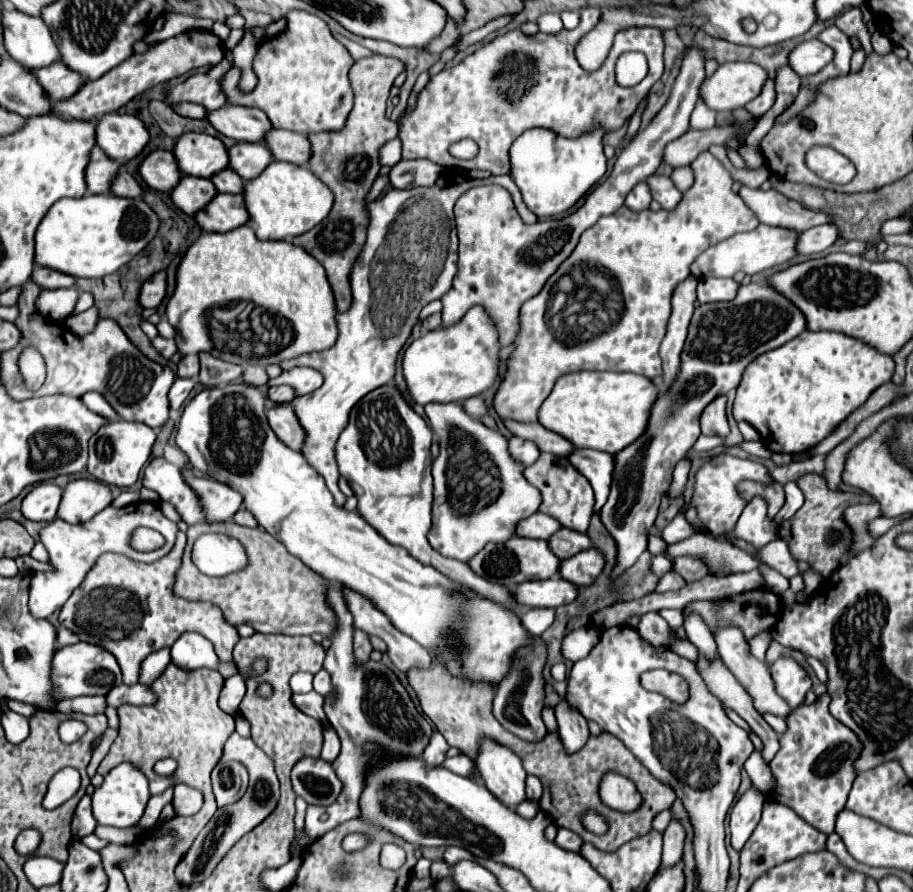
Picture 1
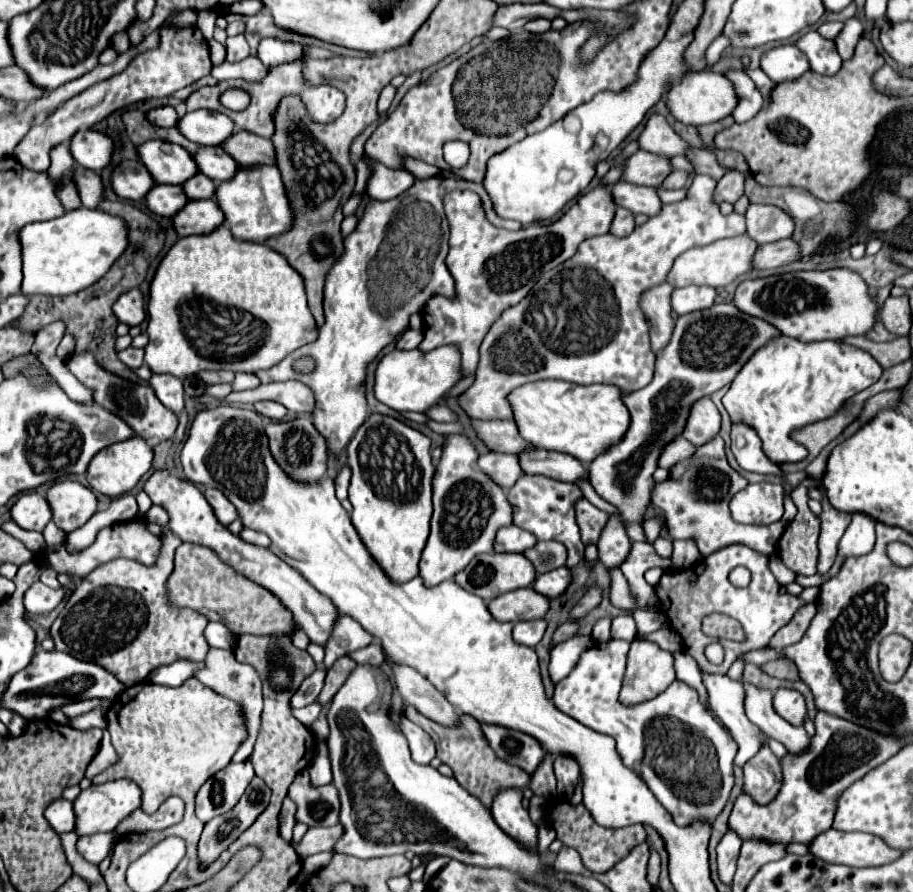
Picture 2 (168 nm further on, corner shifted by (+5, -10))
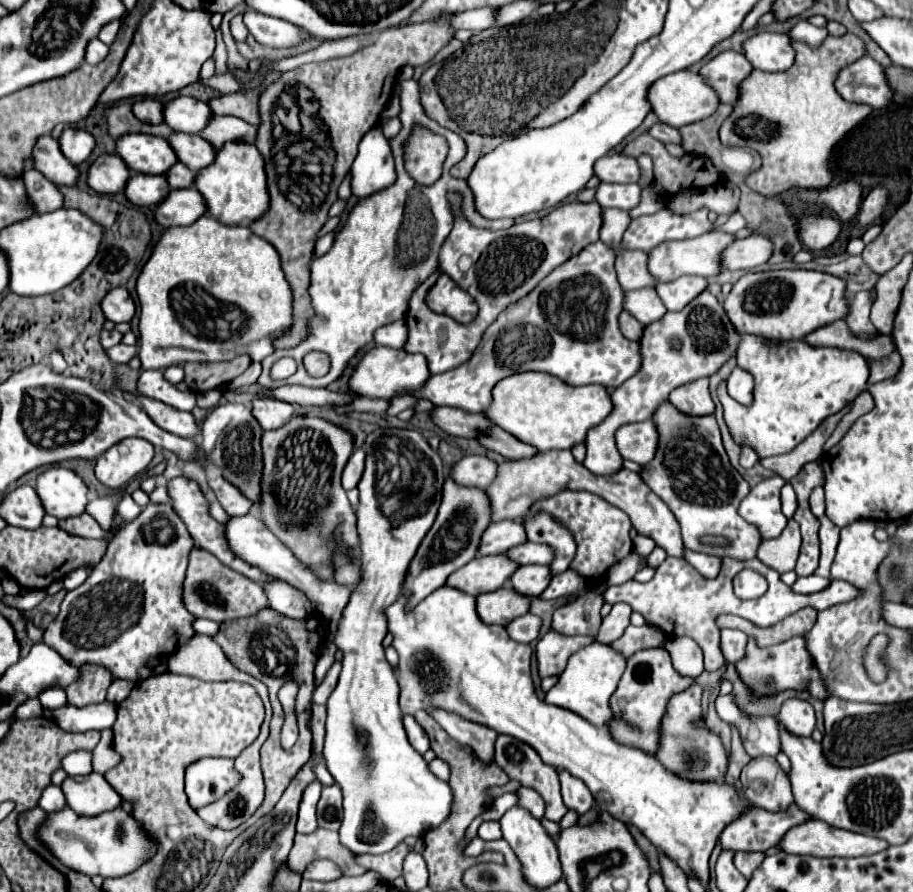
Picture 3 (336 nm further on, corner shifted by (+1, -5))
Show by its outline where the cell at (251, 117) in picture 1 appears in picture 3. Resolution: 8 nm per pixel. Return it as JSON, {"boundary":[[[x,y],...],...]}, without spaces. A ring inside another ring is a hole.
{"boundary":[[[177,97],[165,103],[163,115],[165,115],[165,123],[171,129],[177,129],[189,135],[201,133],[213,117],[209,105],[195,97]]]}

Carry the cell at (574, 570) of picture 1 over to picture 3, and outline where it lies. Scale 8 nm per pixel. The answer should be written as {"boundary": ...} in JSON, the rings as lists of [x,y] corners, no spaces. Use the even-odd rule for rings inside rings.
{"boundary":[[[525,565],[511,577],[511,587],[527,597],[541,595],[551,583],[551,569],[545,565]]]}

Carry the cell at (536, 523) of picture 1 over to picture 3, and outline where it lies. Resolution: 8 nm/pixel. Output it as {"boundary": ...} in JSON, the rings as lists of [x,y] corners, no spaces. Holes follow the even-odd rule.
{"boundary":[[[503,519],[503,521],[493,523],[483,533],[479,553],[481,555],[499,555],[499,553],[505,553],[525,541],[527,541],[527,535],[523,531],[523,525],[519,521]]]}

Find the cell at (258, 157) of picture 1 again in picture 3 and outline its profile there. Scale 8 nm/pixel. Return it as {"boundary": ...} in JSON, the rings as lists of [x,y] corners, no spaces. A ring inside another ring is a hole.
{"boundary":[[[175,133],[173,137],[169,137],[169,141],[171,141],[171,145],[175,145],[179,161],[185,163],[187,167],[191,167],[191,171],[195,171],[195,173],[199,173],[201,169],[215,163],[217,149],[199,135]]]}

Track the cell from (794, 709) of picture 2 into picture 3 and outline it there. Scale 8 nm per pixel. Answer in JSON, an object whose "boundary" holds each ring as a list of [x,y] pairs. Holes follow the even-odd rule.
{"boundary":[[[787,699],[779,711],[779,719],[787,731],[799,737],[807,737],[815,729],[815,711],[803,699]]]}

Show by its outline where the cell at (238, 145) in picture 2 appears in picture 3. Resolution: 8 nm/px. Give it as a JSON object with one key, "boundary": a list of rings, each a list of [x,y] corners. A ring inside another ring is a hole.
{"boundary":[[[213,117],[203,137],[209,139],[213,147],[223,147],[225,143],[255,143],[257,127],[245,123],[239,117]]]}

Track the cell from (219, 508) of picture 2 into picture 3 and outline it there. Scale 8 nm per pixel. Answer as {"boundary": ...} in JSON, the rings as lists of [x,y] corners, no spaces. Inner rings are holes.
{"boundary":[[[223,477],[211,479],[211,481],[209,481],[209,487],[213,489],[213,493],[215,493],[215,497],[219,499],[221,507],[223,507],[231,517],[249,513],[251,501],[245,499],[245,497],[241,495],[241,491],[239,491],[237,487],[233,487],[231,483],[227,483]]]}

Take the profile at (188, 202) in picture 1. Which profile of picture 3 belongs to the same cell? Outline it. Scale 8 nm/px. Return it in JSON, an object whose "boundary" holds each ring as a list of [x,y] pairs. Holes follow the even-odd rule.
{"boundary":[[[133,175],[125,187],[125,195],[139,207],[153,207],[169,195],[171,187],[163,175]]]}

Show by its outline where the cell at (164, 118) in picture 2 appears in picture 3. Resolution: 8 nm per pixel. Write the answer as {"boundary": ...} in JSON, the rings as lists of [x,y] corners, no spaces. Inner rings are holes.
{"boundary":[[[155,99],[137,101],[133,105],[133,111],[135,111],[135,117],[143,119],[143,123],[153,123],[153,125],[163,123],[163,103],[159,103]]]}

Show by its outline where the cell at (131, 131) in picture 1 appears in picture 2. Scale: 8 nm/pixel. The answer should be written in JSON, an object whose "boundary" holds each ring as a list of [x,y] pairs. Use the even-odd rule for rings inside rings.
{"boundary":[[[79,130],[69,142],[69,150],[79,166],[99,172],[111,160],[113,140],[95,130]]]}

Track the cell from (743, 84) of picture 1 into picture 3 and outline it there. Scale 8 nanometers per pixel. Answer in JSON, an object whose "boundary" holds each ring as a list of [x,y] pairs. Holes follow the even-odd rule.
{"boundary":[[[687,69],[671,73],[671,75],[665,75],[663,79],[657,79],[651,85],[649,99],[651,99],[651,107],[657,113],[657,117],[663,123],[671,125],[671,127],[683,127],[683,125],[707,119],[719,107],[719,95],[709,85],[709,81],[701,73],[693,73],[693,71],[687,71]]]}

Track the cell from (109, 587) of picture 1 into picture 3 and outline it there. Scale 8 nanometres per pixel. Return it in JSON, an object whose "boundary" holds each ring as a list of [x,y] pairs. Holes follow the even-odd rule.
{"boundary":[[[169,503],[147,505],[135,521],[127,523],[111,537],[103,559],[89,573],[87,581],[65,595],[59,615],[45,629],[43,641],[75,665],[97,663],[109,669],[117,679],[147,679],[151,675],[151,667],[147,665],[149,659],[175,655],[177,649],[181,649],[195,635],[195,617],[187,611],[183,601],[187,555],[193,547],[195,543],[191,535],[187,535],[183,521],[175,515]]]}

